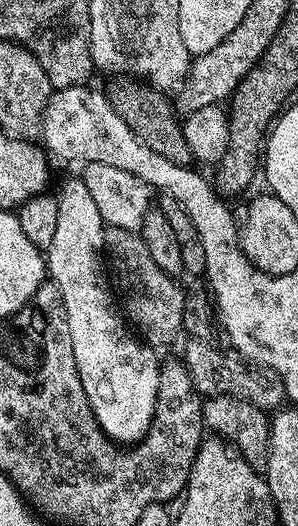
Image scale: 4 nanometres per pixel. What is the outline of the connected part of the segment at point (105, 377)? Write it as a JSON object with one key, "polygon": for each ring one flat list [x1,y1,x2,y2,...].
{"polygon":[[77,175,63,181,59,191,59,226,47,250,47,276,59,286,67,310,71,350,75,350,75,366,91,410,110,440,132,446,143,439,153,421,161,364,158,353,130,331,119,311,103,263,105,229,99,206,91,199,84,179]]}

